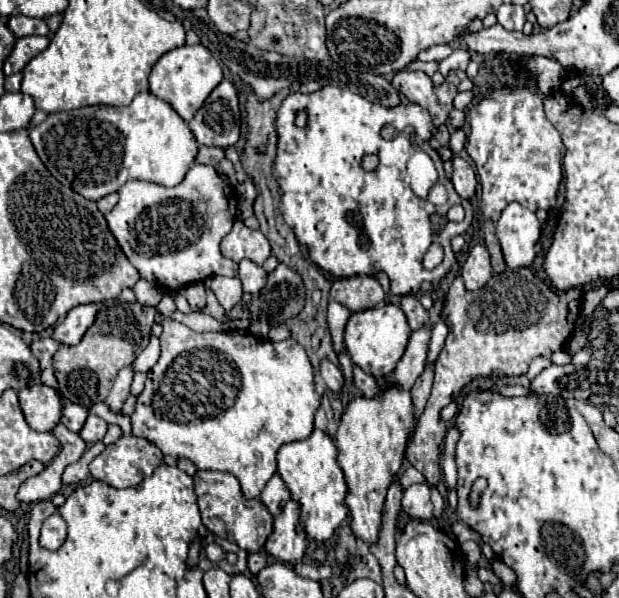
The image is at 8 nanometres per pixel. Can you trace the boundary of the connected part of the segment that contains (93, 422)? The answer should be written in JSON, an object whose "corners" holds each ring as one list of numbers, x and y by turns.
{"corners":[[91,413,89,417,87,417,87,423,83,425,83,429,79,431,79,435,85,439,85,443,97,443,97,441,101,441,103,437,105,437,105,433,107,433,107,421,105,419,101,419,101,417,97,417,95,413]]}

